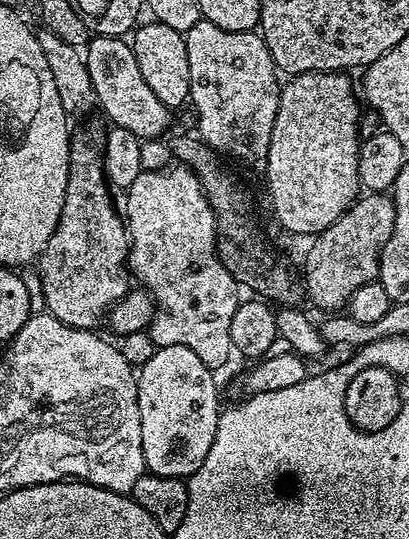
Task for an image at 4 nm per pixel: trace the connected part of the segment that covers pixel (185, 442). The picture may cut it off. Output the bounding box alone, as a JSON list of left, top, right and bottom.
[137,344,221,480]

